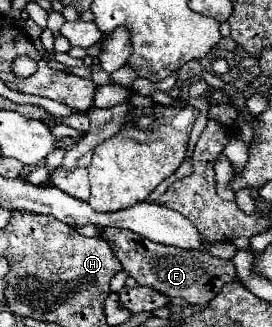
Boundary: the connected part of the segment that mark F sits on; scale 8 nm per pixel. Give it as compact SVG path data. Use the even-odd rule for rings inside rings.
M99 227L99 237L103 237L115 257L121 261L123 271L137 281L137 285L153 287L155 291L163 293L169 299L185 299L191 305L205 307L225 283L235 281L235 265L227 259L213 257L203 251L187 251L179 247L169 247L161 243L153 243L143 235L137 235L127 229L115 229L115 227Z

